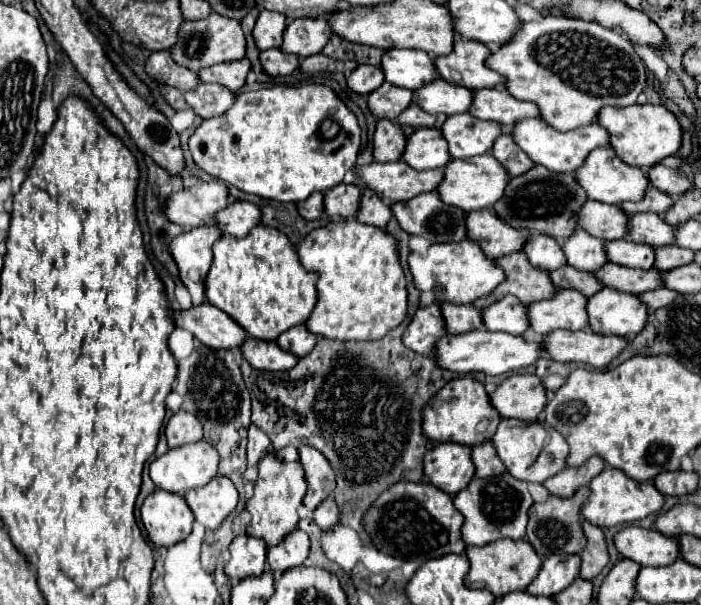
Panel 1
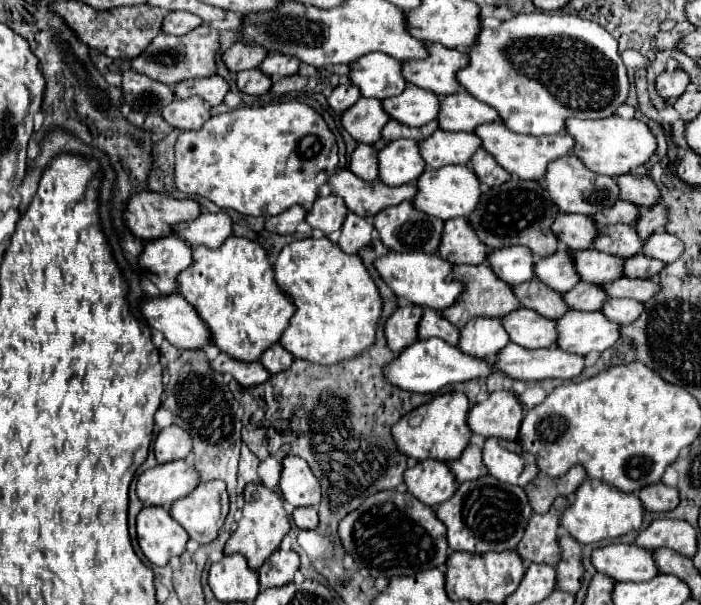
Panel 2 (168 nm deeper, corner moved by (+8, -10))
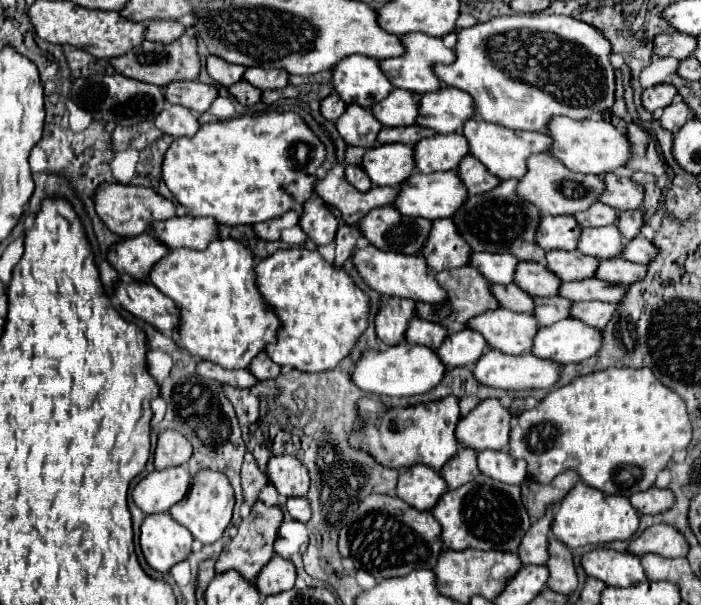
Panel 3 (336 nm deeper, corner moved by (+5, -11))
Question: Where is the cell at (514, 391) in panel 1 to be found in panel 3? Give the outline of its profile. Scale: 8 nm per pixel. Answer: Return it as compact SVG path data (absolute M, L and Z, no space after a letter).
M482 400L456 424L456 440L476 452L502 450L510 438L510 412L496 400Z

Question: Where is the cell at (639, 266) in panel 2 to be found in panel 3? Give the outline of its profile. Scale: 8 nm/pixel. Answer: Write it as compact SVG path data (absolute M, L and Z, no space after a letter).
M610 258L598 264L596 268L596 278L606 280L610 284L622 284L628 286L636 280L642 280L646 276L646 266L636 264L636 262L628 262L624 258Z

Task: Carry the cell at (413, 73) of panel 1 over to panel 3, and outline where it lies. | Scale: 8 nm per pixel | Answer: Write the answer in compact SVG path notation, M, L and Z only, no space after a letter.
M344 56L332 70L332 84L334 92L340 94L346 104L356 102L362 108L384 100L392 90L378 62L368 56Z

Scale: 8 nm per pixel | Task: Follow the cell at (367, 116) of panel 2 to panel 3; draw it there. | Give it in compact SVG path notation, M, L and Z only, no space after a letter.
M356 104L346 106L346 112L336 120L336 130L348 146L372 148L380 128L382 126L378 124L378 120L374 120L370 110Z

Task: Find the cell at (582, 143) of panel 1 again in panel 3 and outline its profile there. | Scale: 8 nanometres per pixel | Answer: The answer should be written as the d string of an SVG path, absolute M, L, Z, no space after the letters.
M474 118L464 122L462 134L468 138L470 154L474 158L478 158L488 168L488 172L492 172L500 180L508 180L508 178L520 180L524 176L524 172L526 172L528 156L538 154L538 152L546 152L548 146L550 146L548 134L510 130L510 128L504 128L502 124L492 124L492 122L474 120Z

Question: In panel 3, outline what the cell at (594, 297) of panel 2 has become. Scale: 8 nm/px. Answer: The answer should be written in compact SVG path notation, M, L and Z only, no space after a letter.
M562 296L552 298L536 298L536 312L534 318L538 320L538 326L550 326L558 320L564 320L570 316L572 302Z

